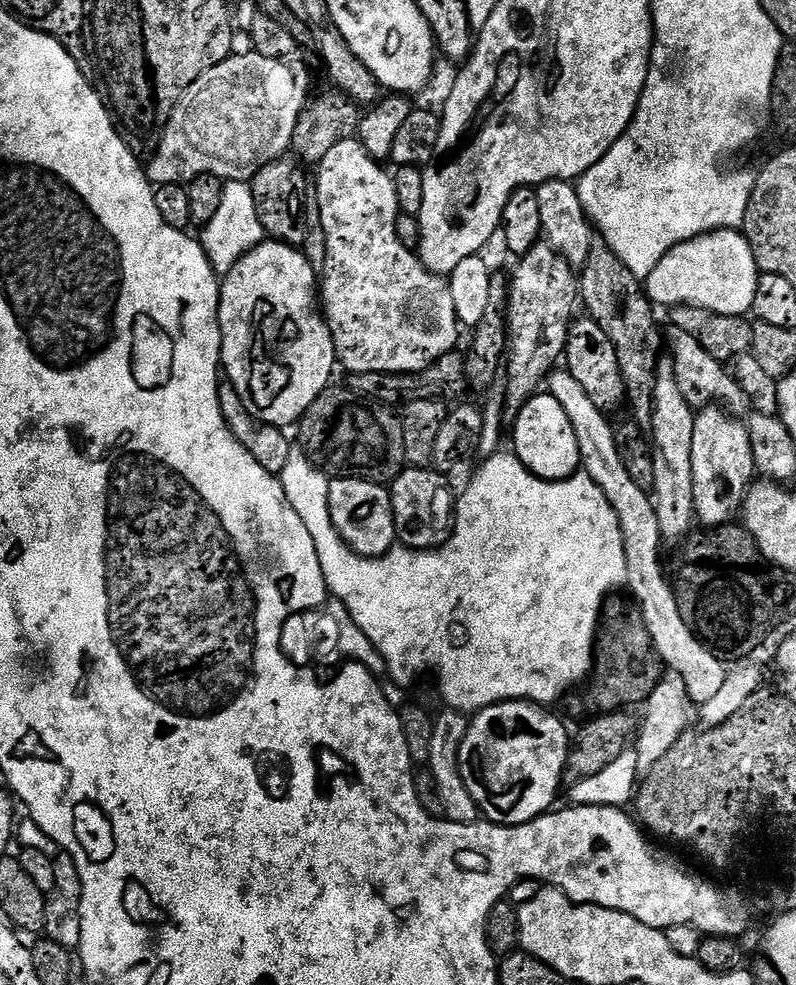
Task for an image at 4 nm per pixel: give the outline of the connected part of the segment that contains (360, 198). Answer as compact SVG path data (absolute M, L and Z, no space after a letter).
M359 139L343 140L322 158L318 165L320 177L314 180L314 204L320 207L318 219L322 230L326 234L326 262L322 269L322 279L318 284L318 296L322 301L322 311L324 319L328 322L328 329L332 332L332 341L336 347L336 359L341 369L345 368L345 373L359 373L366 371L378 372L420 372L428 368L436 360L442 358L444 354L457 347L456 339L462 333L462 325L456 318L454 310L454 298L448 289L448 280L442 276L436 276L429 268L424 267L419 255L413 249L407 248L399 241L398 230L396 229L396 219L401 214L398 194L396 193L396 182L391 171L384 169L385 165L369 154Z

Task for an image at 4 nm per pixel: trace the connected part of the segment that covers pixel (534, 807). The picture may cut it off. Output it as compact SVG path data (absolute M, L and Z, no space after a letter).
M502 700L471 717L468 733L460 747L460 773L470 798L480 807L481 817L489 824L518 826L537 820L553 807L568 757L570 732L547 707L526 700Z

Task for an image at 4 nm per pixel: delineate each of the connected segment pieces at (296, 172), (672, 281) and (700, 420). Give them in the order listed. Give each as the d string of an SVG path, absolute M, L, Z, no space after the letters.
M285 154L274 162L262 166L258 174L253 176L250 183L254 194L254 206L258 206L258 218L262 222L265 233L273 240L280 240L283 244L302 246L306 242L308 220L304 216L304 203L310 200L310 176L306 173L305 165L295 155Z
M723 228L674 246L674 250L670 250L654 270L650 270L646 291L656 306L692 304L695 308L708 308L727 316L748 316L752 312L761 275L754 250L743 231Z
M706 406L697 411L690 466L694 470L696 520L708 530L733 523L741 515L744 499L757 475L747 423L723 406Z

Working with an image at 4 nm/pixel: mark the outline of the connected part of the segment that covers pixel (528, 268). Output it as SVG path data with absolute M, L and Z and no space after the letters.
M547 242L535 244L525 256L519 257L516 273L510 276L510 293L508 296L508 310L506 324L510 329L510 339L506 351L506 363L502 372L508 375L508 385L502 388L504 393L504 422L505 425L515 424L522 406L528 399L537 395L536 388L545 383L549 372L561 363L564 347L568 341L568 329L574 323L572 307L578 304L578 276L570 265L560 257Z

